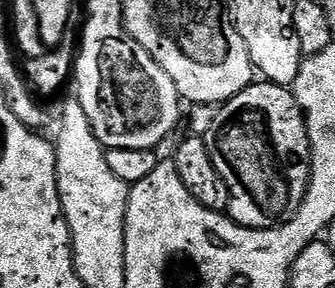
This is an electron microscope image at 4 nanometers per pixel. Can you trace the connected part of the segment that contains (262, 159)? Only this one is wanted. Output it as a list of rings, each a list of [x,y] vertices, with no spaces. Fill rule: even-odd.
[[[253,81],[216,110],[214,124],[210,124],[203,139],[206,148],[210,148],[210,160],[214,160],[214,168],[218,168],[218,176],[222,176],[228,189],[226,213],[232,221],[251,230],[273,230],[292,220],[306,196],[308,179],[312,177],[312,145],[304,112],[289,87]]]

